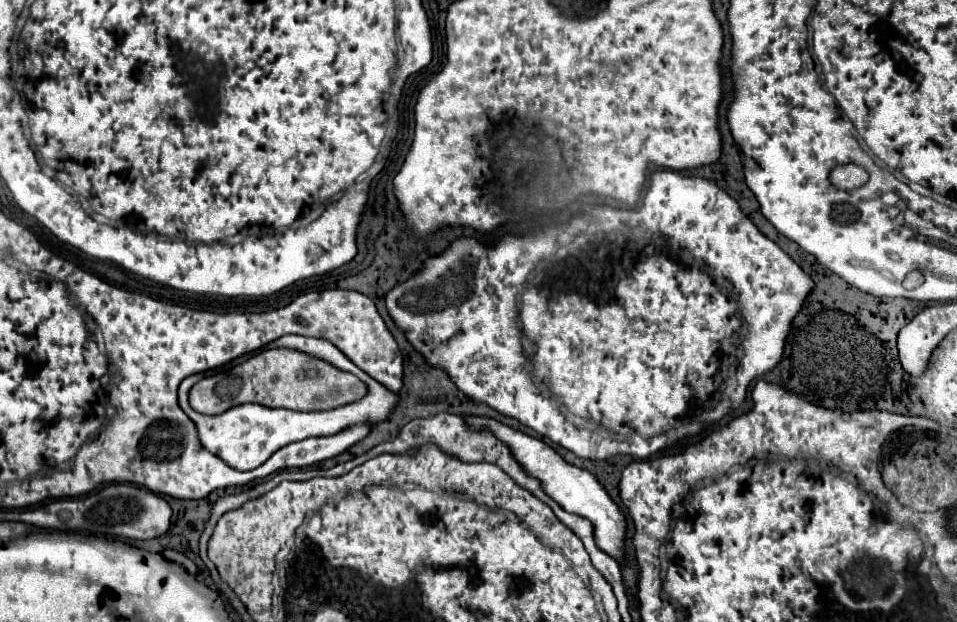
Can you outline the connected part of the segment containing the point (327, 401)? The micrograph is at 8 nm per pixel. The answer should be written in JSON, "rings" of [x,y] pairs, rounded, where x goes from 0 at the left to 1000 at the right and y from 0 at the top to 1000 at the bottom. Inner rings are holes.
{"rings":[[[290,558],[278,561],[242,593],[213,606],[199,625],[199,651],[213,667],[230,667],[251,648],[272,648],[276,654],[299,654],[305,661],[334,661],[349,658],[380,638],[382,619],[362,596],[351,593],[339,577],[316,564]]]}

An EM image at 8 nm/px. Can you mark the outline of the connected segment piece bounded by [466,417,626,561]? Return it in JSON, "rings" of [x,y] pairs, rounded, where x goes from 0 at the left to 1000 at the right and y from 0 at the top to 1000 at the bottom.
{"rings":[[[487,670],[487,677],[491,680],[493,690],[512,690],[520,706],[525,706],[535,722],[535,732],[541,738],[541,744],[548,748],[548,754],[566,777],[568,789],[581,809],[585,809],[594,825],[602,825],[602,828],[612,831],[612,834],[619,838],[621,863],[623,863],[623,873],[627,876],[627,883],[631,889],[635,889],[637,895],[642,895],[644,902],[650,902],[650,892],[652,892],[652,854],[654,854],[652,828],[648,825],[646,812],[635,799],[635,793],[631,789],[631,783],[625,777],[625,770],[619,760],[591,744],[568,709],[558,706],[558,703],[554,703],[554,699],[545,696],[545,693],[539,693],[539,690],[535,690],[531,683],[525,683],[522,677],[506,674],[506,670]]]}

